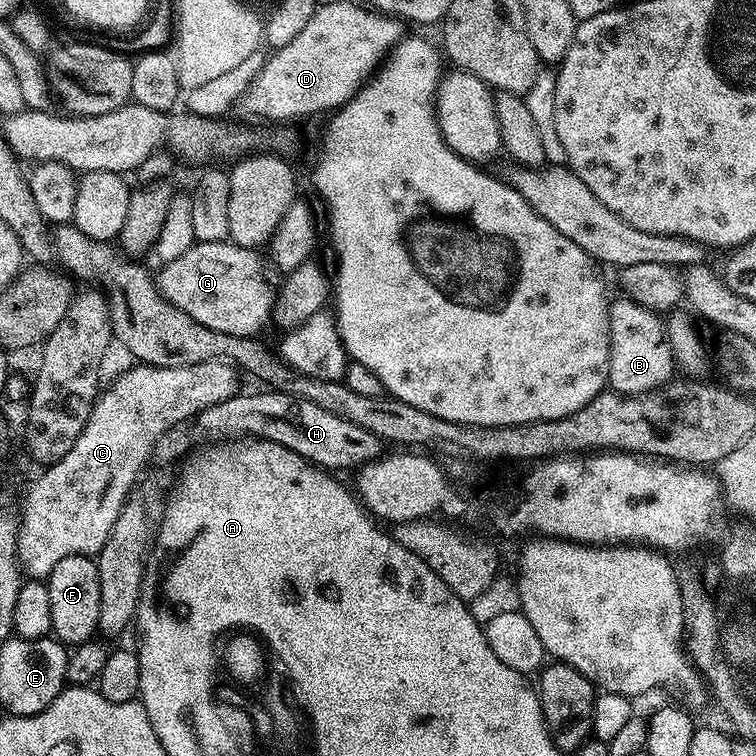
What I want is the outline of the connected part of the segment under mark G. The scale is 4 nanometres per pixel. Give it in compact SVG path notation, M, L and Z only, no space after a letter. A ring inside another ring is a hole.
M228 240L218 242L197 242L186 250L186 254L181 254L179 258L174 258L174 262L163 265L158 272L158 287L161 295L171 304L178 306L194 322L206 326L210 330L218 330L222 334L234 334L235 336L257 335L256 331L265 323L272 319L272 302L274 299L273 285L268 285L268 280L264 277L264 272L260 269L259 251L251 248L243 248L233 244Z

